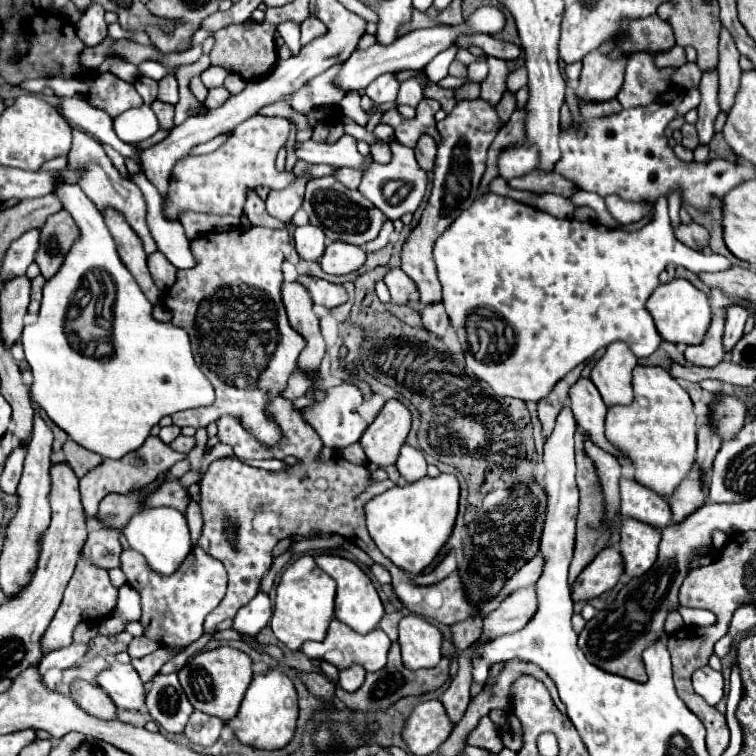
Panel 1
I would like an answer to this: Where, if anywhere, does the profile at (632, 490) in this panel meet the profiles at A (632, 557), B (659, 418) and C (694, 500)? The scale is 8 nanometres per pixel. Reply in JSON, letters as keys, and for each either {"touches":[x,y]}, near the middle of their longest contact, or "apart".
{"A":{"touches":[641,521]},"B":{"touches":[647,487]},"C":{"touches":[670,510]}}

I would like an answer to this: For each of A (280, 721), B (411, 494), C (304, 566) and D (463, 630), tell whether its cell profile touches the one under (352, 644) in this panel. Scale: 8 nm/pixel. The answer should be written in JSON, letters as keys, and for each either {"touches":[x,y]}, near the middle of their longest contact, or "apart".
{"A":"apart","B":"apart","C":{"touches":[321,639]},"D":"apart"}

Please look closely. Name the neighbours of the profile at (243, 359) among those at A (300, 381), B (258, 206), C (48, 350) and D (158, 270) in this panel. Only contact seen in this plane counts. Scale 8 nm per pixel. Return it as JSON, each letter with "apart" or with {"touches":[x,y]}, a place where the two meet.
{"A":{"touches":[287,381]},"B":{"touches":[269,227]},"C":{"touches":[198,367]},"D":{"touches":[173,282]}}

